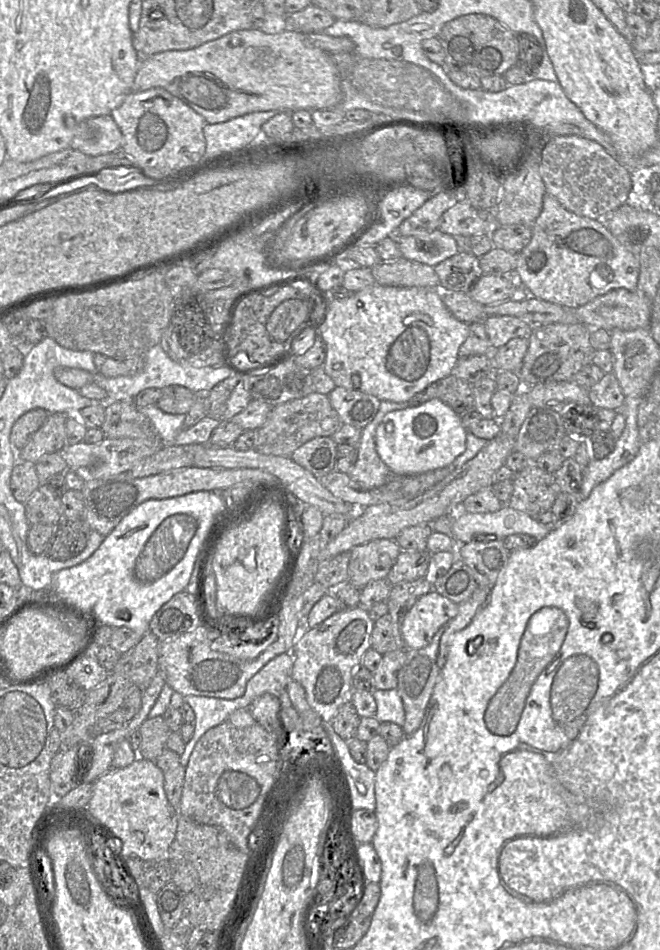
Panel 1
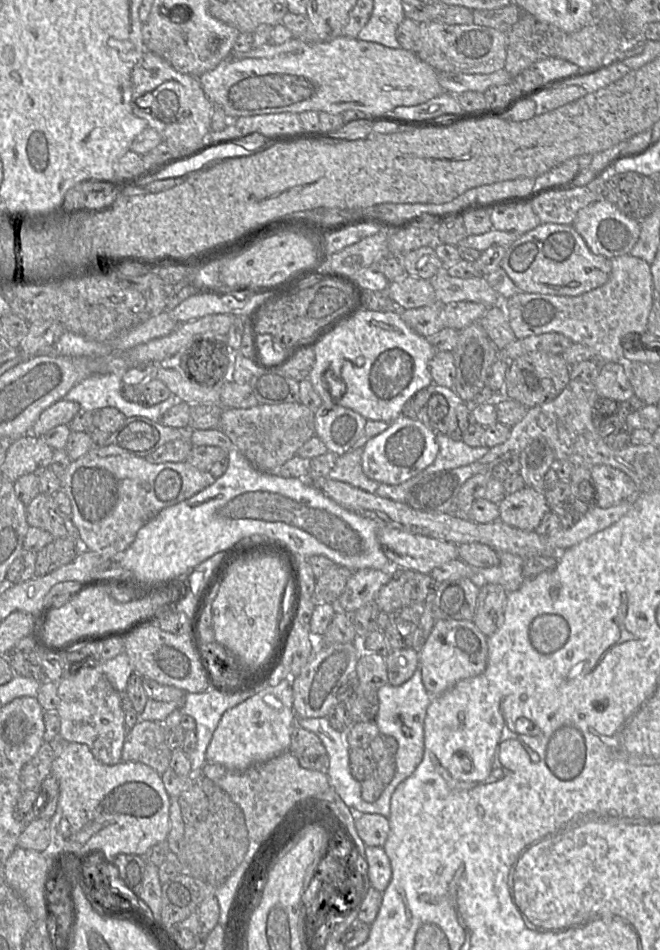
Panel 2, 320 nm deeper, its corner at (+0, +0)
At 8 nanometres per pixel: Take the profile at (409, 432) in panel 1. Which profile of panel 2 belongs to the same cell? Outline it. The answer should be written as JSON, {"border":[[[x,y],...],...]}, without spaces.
{"border":[[[399,416],[382,433],[370,438],[363,447],[362,470],[380,484],[398,485],[431,465],[439,452],[436,435],[424,424]]]}

